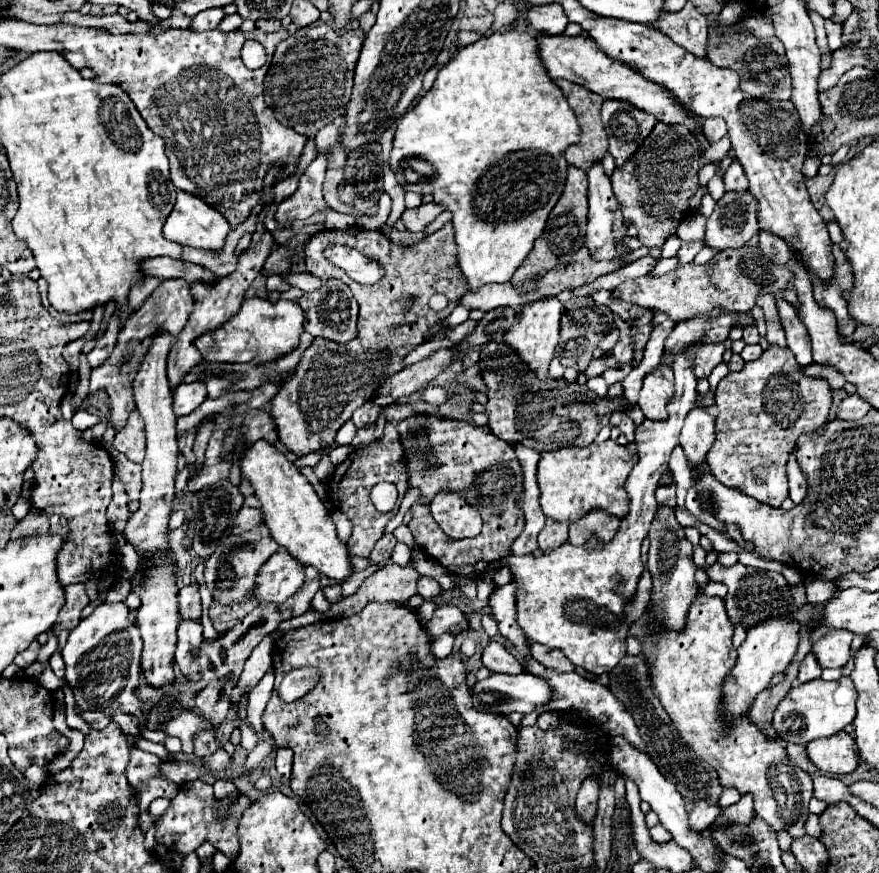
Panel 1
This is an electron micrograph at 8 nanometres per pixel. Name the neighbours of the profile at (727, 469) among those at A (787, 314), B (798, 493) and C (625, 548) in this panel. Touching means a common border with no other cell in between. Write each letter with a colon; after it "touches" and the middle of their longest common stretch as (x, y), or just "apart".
A: touches (794, 358)
B: touches (785, 472)
C: apart

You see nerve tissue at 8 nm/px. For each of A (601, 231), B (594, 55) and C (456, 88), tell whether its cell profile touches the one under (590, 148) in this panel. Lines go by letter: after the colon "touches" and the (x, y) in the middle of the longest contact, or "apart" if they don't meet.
A: touches (592, 164)
B: touches (580, 85)
C: touches (573, 113)

